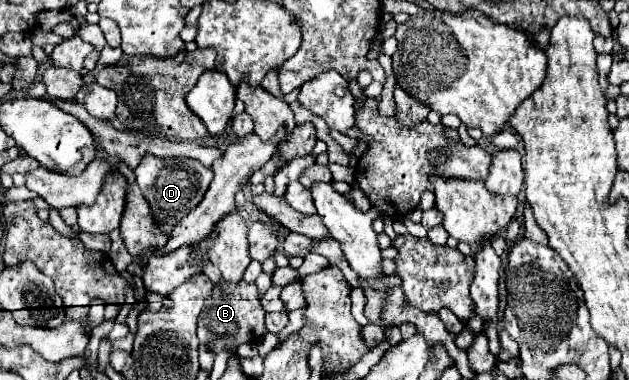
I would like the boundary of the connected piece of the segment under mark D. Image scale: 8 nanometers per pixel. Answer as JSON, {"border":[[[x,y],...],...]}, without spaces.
{"border":[[[145,154],[141,158],[141,164],[135,168],[135,176],[143,196],[151,204],[155,220],[159,220],[159,226],[167,234],[171,234],[175,222],[183,218],[187,210],[193,210],[201,202],[203,194],[207,192],[207,186],[211,184],[213,170],[191,158],[157,158],[153,154]]]}

